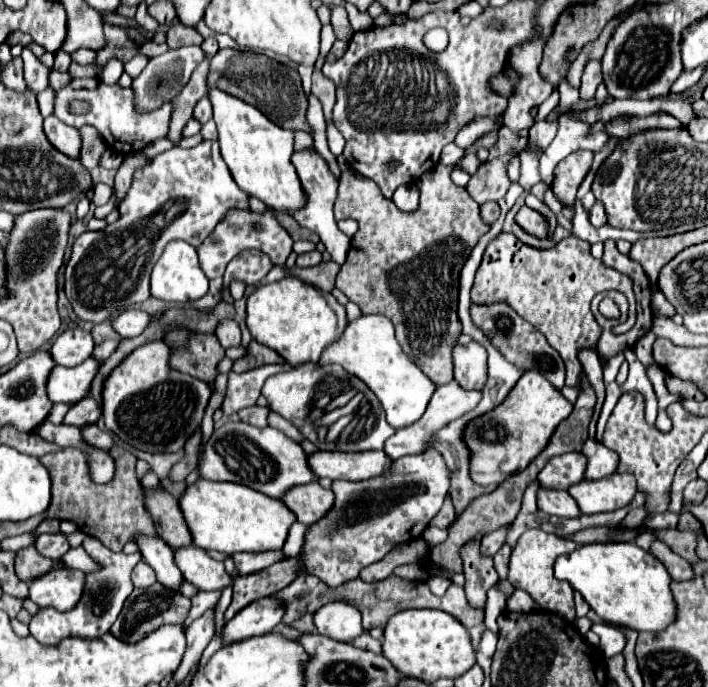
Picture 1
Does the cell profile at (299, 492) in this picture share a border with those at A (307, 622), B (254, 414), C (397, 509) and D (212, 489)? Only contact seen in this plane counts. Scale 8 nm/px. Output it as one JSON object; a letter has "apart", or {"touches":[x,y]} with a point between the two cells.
{"A":"apart","B":"apart","C":{"touches":[328,511]},"D":{"touches":[289,508]}}

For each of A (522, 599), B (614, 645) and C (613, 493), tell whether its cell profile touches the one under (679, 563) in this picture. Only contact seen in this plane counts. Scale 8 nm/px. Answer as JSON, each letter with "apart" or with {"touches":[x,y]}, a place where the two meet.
{"A":"apart","B":"apart","C":"apart"}

